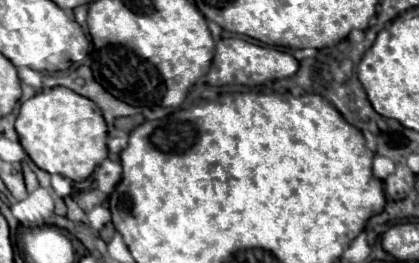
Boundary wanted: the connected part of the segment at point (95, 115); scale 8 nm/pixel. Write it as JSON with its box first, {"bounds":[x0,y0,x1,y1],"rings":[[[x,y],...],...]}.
{"bounds":[16,86,108,182],"rings":[[[64,86],[42,90],[22,102],[16,118],[16,132],[24,152],[40,170],[66,176],[74,182],[86,180],[108,156],[106,122],[100,108],[92,100]]]}

